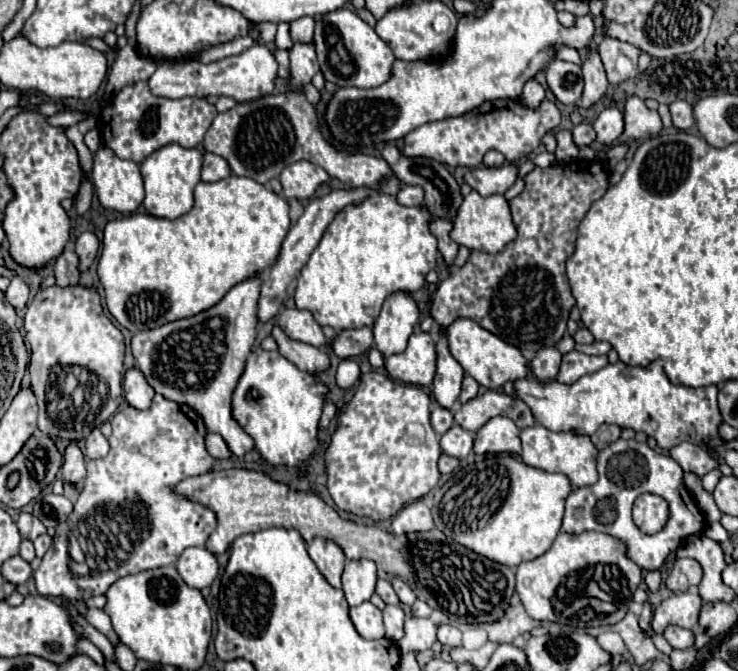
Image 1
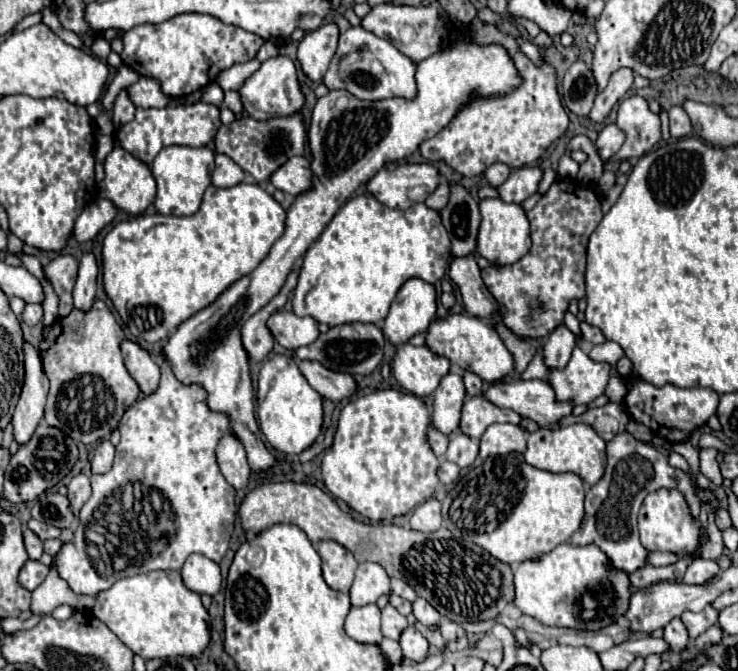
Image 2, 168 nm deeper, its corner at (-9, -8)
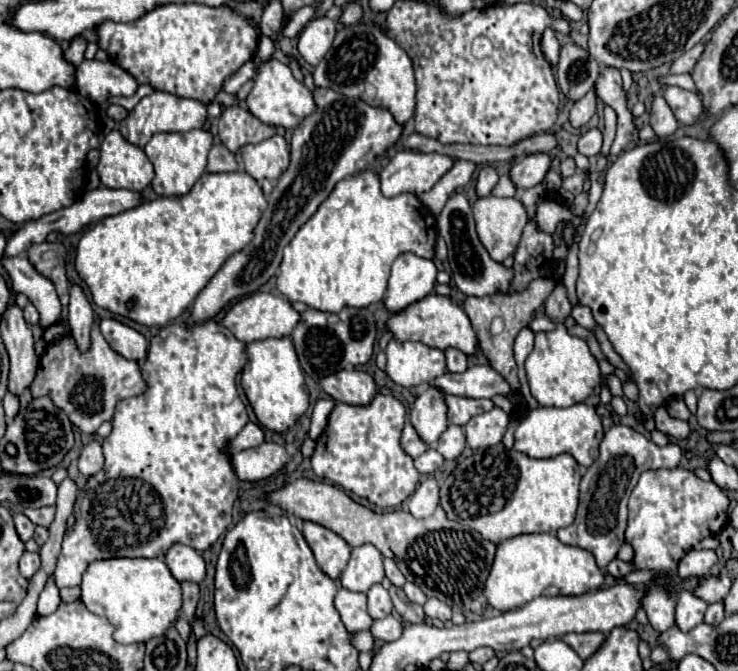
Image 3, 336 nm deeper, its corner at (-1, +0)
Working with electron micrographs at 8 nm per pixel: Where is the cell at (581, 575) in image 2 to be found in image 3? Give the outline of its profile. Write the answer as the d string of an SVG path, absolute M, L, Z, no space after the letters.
M551 533L517 535L497 545L495 563L485 583L485 597L491 607L511 611L539 595L583 595L595 591L603 585L603 579L603 571L587 549L565 545Z

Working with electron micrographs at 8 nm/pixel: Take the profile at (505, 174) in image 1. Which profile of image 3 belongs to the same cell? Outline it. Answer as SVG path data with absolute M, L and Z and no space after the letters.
M533 153L527 155L525 159L513 163L509 177L513 181L513 185L517 189L527 189L527 187L535 187L537 183L543 181L545 173L549 171L549 155L547 153Z

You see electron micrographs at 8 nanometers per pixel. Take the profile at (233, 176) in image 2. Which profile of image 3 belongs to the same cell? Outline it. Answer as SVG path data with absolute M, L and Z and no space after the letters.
M221 143L213 145L209 151L209 161L207 161L207 171L209 173L227 173L227 171L237 171L237 157L225 149Z

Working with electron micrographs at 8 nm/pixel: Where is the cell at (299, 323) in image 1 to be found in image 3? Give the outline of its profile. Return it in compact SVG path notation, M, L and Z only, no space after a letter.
M261 291L239 301L237 305L233 305L223 319L223 325L229 327L235 333L235 337L245 341L245 343L253 343L253 341L259 341L259 339L289 337L291 331L295 329L295 323L299 323L299 313L293 309L293 305L285 297L261 293Z

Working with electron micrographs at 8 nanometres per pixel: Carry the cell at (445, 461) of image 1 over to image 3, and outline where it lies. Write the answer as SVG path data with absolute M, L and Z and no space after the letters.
M429 449L429 451L425 451L423 455L419 455L415 459L415 469L419 473L423 473L423 475L431 475L431 473L435 473L443 465L443 461L445 459L435 449Z

